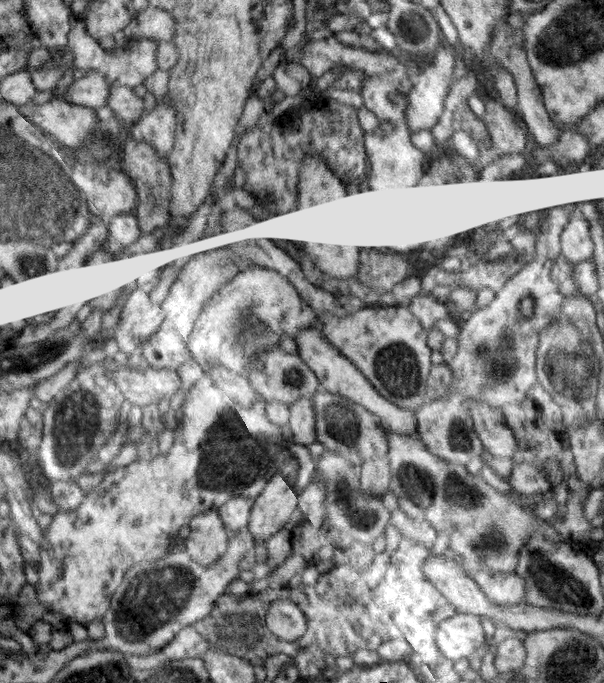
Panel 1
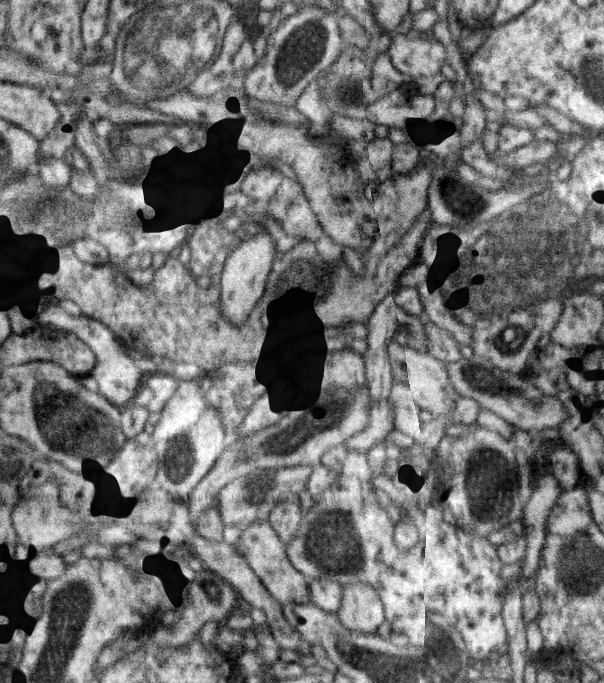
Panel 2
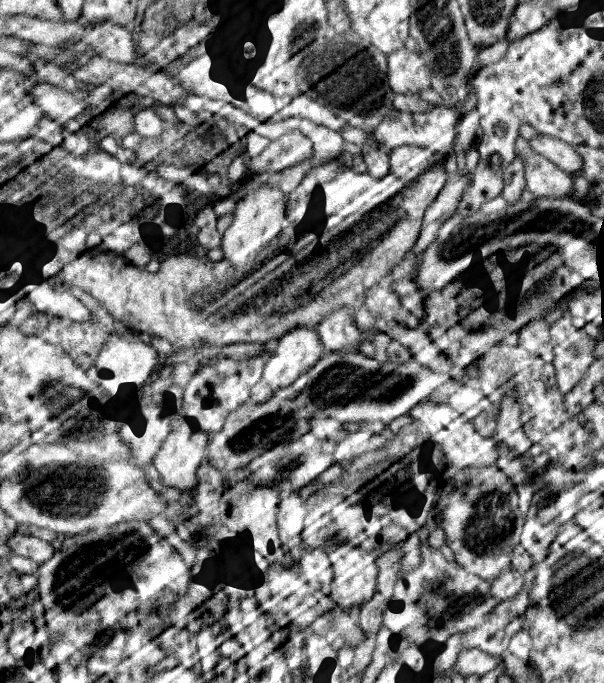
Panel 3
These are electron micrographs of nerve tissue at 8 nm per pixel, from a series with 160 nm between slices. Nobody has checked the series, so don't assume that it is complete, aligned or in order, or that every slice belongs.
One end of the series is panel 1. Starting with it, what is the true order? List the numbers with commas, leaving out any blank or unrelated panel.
1, 2, 3

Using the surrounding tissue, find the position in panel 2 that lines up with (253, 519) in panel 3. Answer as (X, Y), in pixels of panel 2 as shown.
(254, 539)

